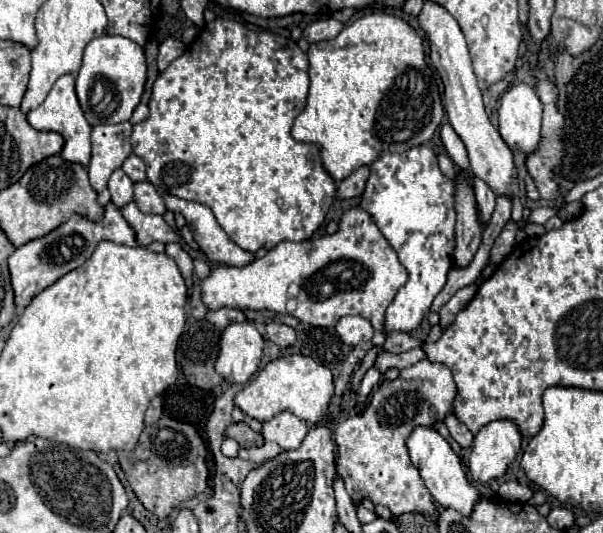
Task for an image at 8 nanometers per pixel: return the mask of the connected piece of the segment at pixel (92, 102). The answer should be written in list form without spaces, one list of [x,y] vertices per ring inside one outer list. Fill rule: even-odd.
[[[101,35],[93,39],[83,51],[83,65],[77,73],[77,97],[89,125],[123,123],[131,117],[143,95],[147,63],[143,49],[127,37]]]

